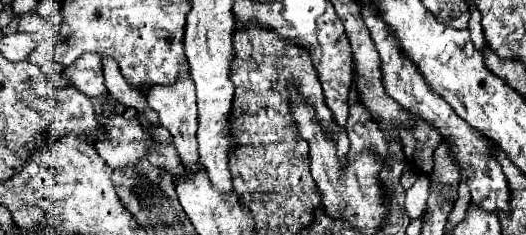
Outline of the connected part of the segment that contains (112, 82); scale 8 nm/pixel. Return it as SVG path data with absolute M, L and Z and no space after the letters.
M109 55L103 57L103 73L105 73L105 87L109 89L109 93L115 101L119 101L125 107L137 109L137 113L144 114L151 124L160 124L158 115L149 108L147 101L145 101L145 95L139 89L127 85L127 81L123 79L123 75L119 71L117 61L111 59Z

